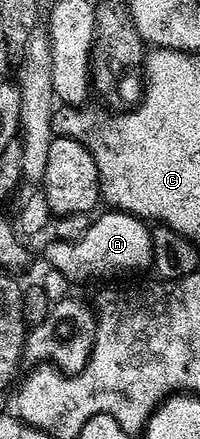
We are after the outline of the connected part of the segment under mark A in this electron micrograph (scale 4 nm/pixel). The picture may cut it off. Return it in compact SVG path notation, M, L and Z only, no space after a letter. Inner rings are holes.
M115 210L95 217L86 234L76 240L53 239L44 254L51 269L60 272L69 282L86 282L110 278L142 268L152 263L152 233L149 225L139 217Z

